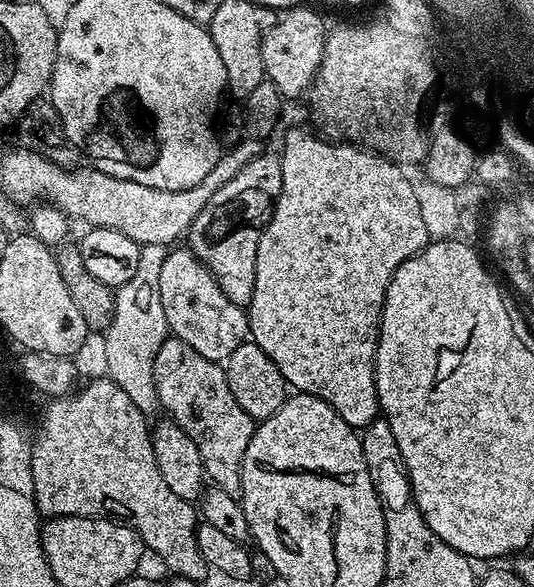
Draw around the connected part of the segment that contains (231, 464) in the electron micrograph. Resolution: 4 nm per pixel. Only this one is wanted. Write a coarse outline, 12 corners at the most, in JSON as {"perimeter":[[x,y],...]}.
{"perimeter":[[168,336],[160,407],[197,444],[210,485],[242,499],[257,422],[226,369]]}

